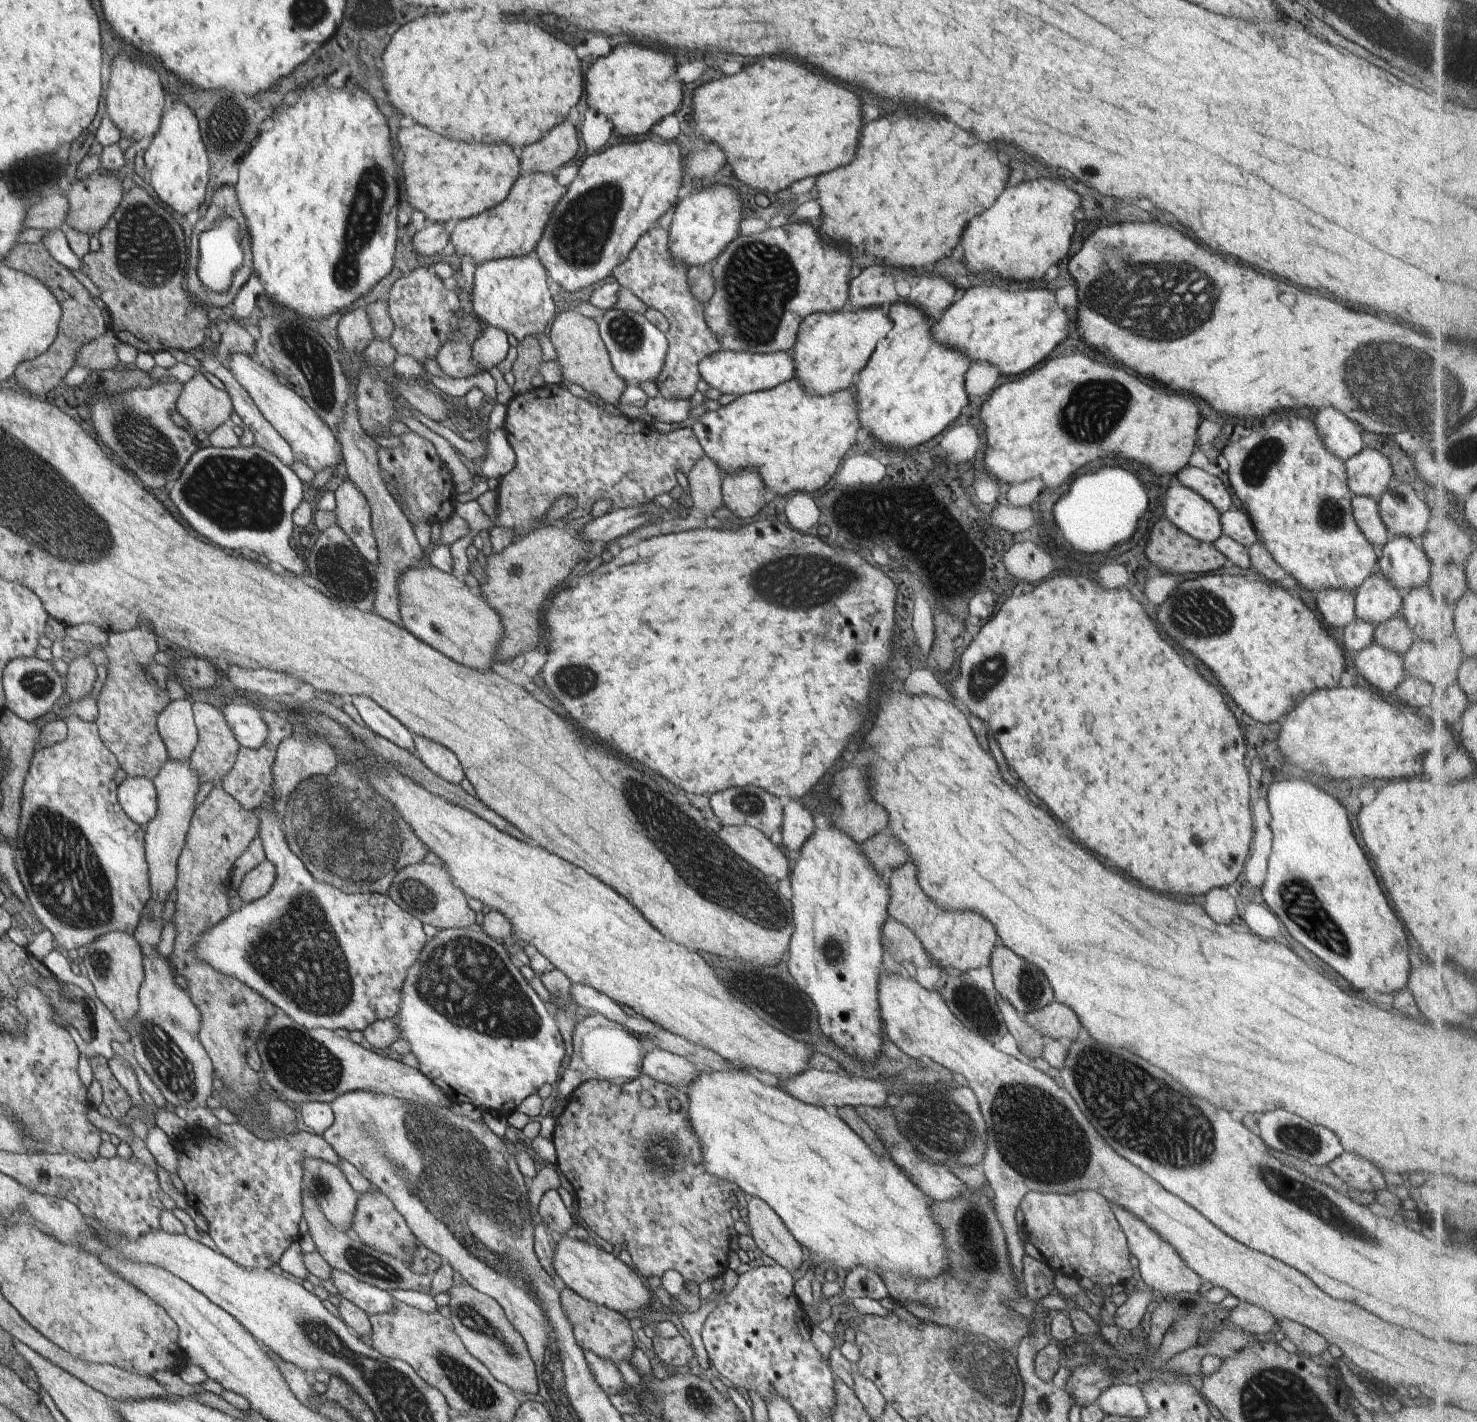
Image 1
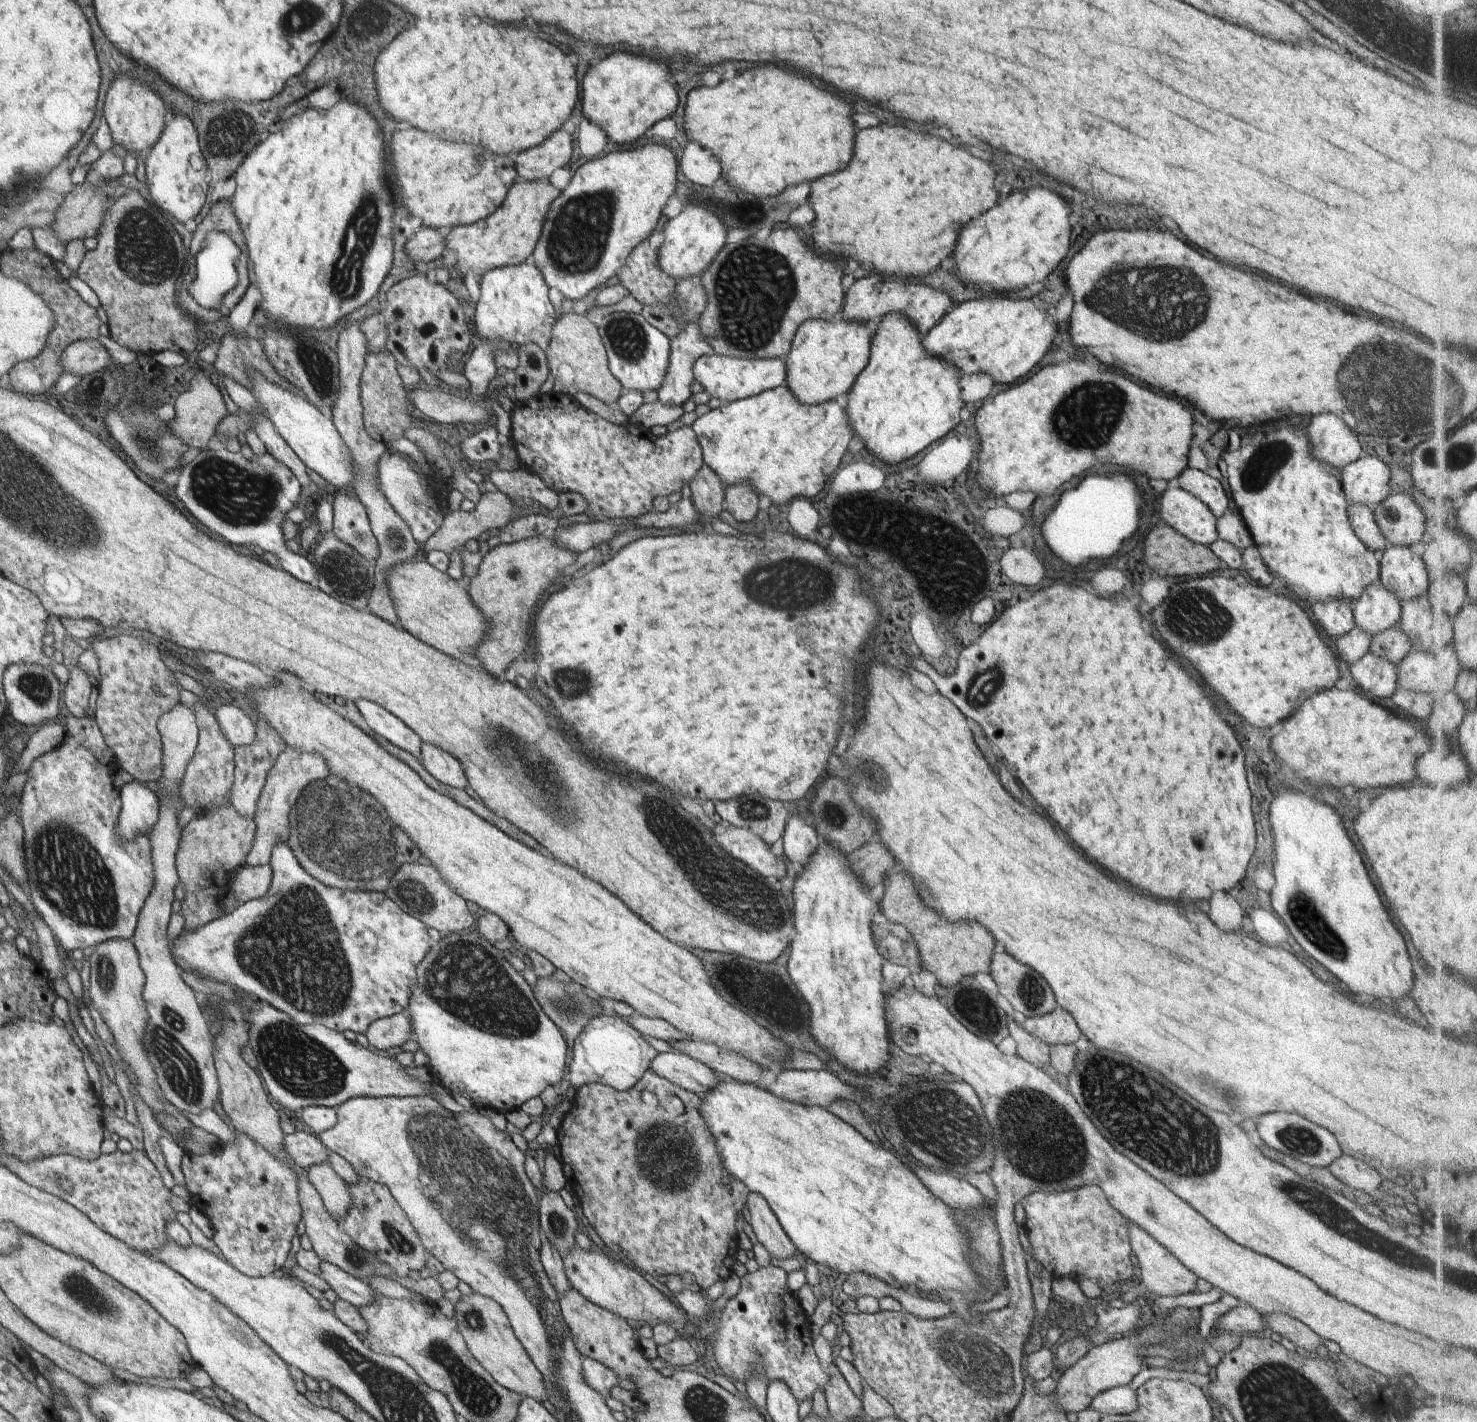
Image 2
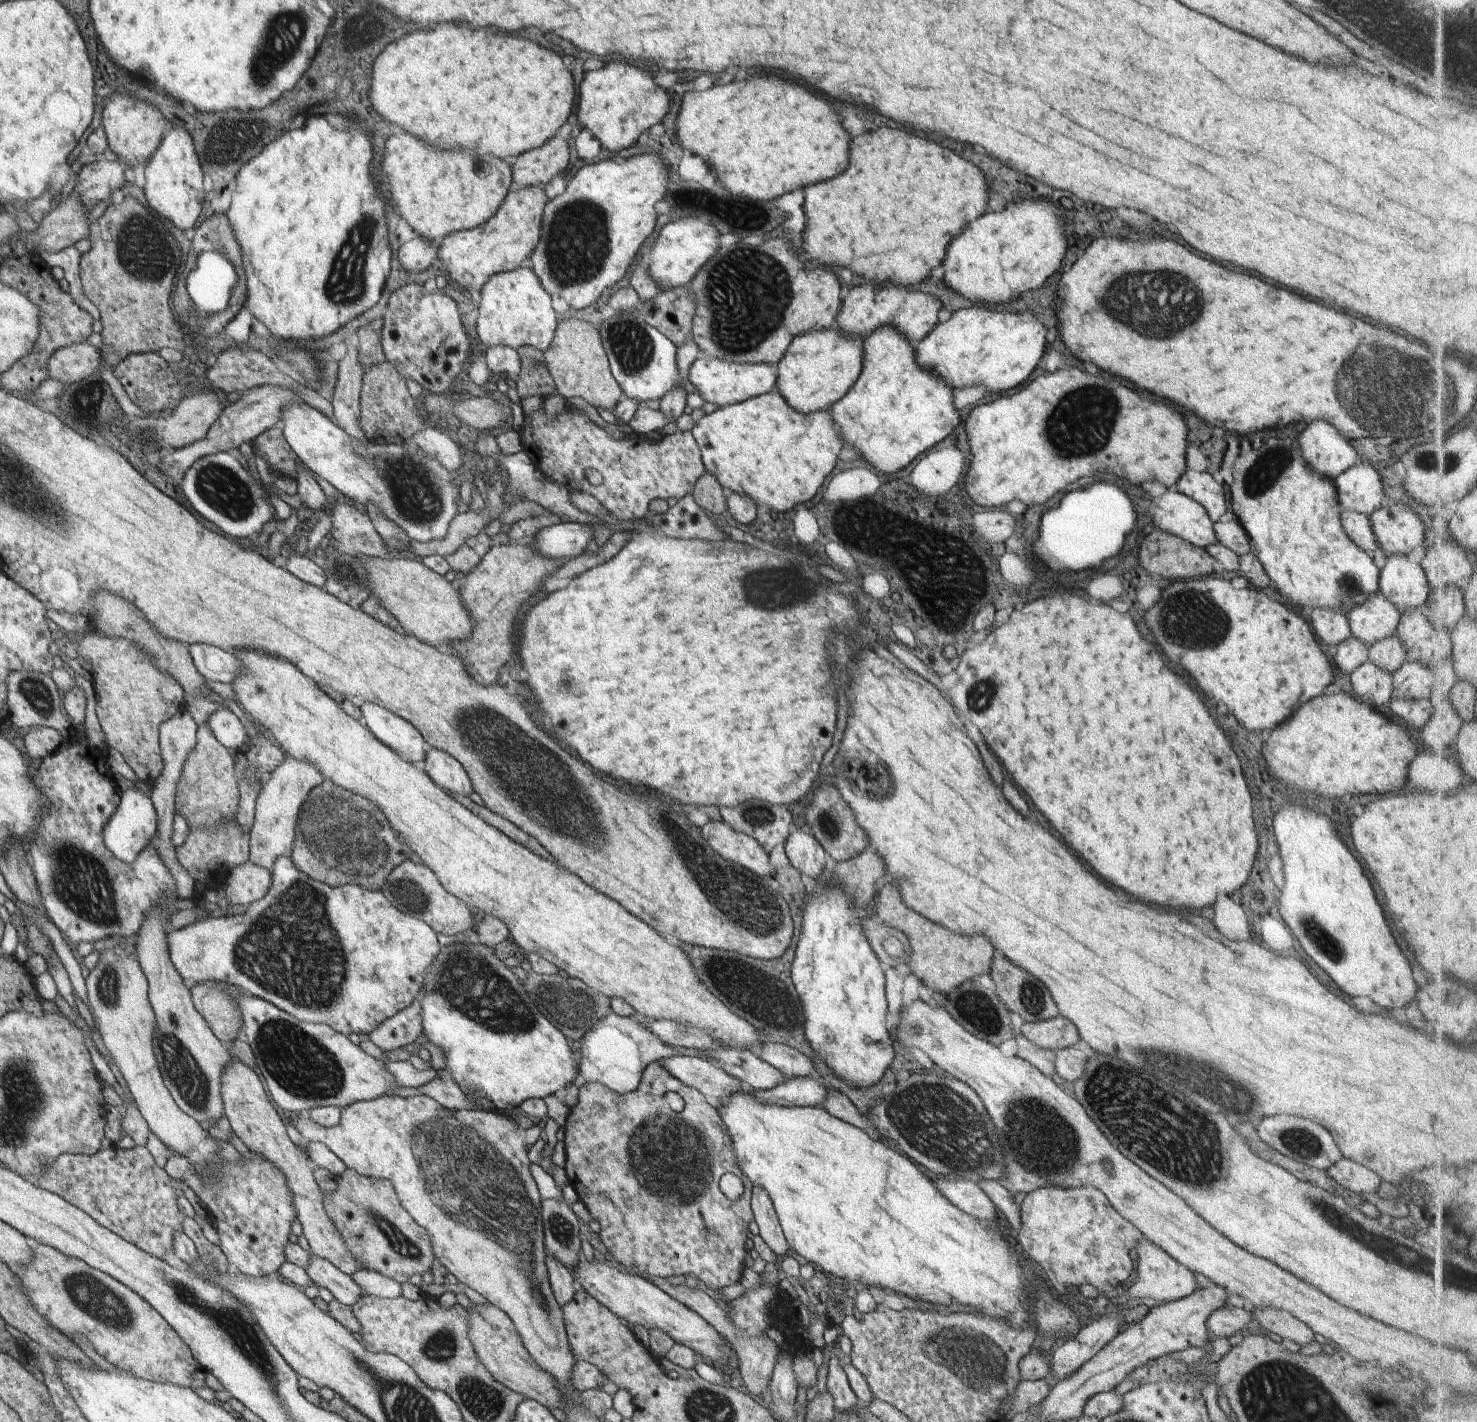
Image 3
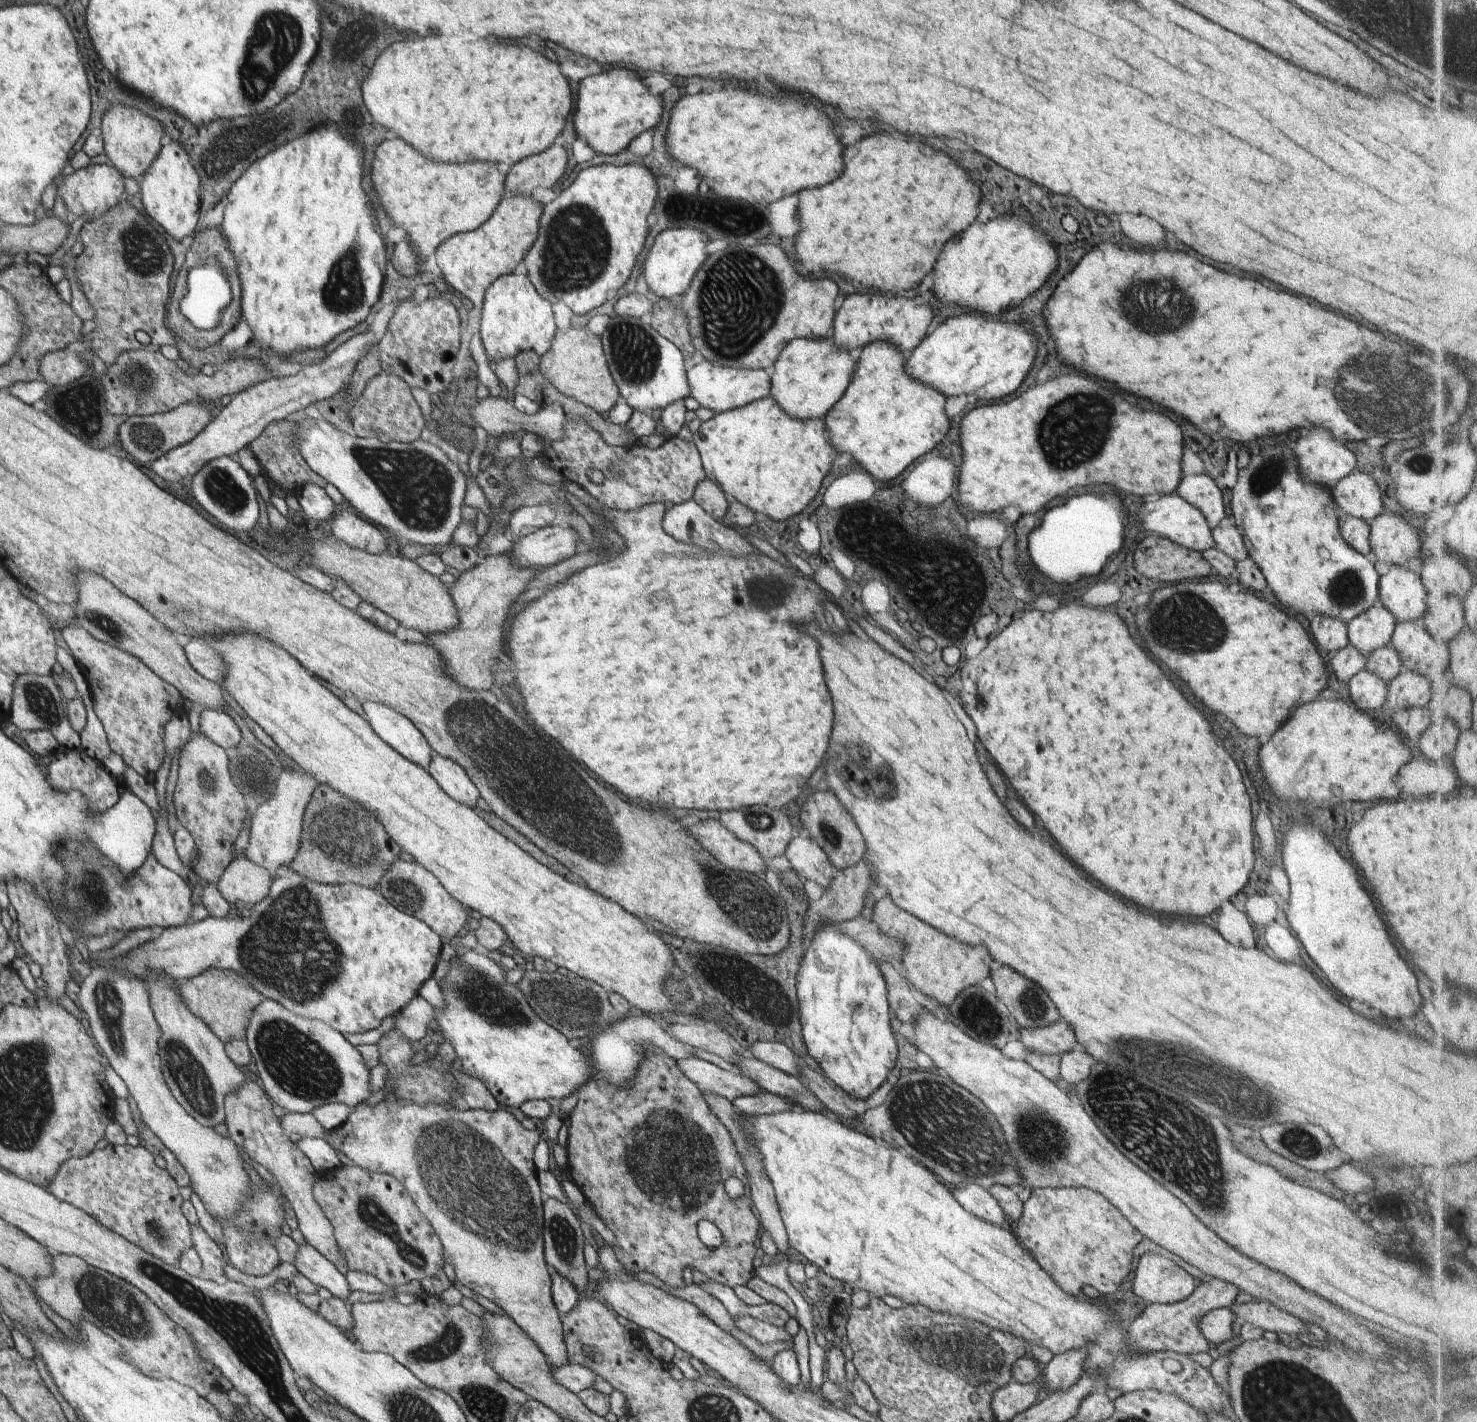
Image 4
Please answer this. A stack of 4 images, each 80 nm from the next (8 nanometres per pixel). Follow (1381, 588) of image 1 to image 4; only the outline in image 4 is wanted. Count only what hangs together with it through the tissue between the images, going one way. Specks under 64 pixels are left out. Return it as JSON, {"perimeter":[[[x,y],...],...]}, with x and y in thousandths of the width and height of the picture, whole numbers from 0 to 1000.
{"perimeter":[[[932,423],[912,439],[913,453],[926,463],[928,459],[942,453],[945,438],[945,434]]]}

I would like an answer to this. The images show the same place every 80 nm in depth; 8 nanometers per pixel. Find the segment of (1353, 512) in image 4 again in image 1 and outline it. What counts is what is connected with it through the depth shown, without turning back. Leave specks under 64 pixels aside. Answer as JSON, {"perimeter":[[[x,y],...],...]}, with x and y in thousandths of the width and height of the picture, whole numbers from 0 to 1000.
{"perimeter":[[[923,315],[911,326],[915,349],[928,350],[933,353],[944,340],[941,324],[933,316]]]}

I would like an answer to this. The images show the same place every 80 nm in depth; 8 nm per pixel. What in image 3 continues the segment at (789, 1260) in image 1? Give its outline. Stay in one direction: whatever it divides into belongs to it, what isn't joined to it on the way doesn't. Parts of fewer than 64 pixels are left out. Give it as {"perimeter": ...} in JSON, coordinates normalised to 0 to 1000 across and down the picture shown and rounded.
{"perimeter":[[[510,833],[508,842],[508,850],[510,857],[515,864],[515,869],[520,876],[529,884],[536,880],[535,876],[532,872],[527,857],[526,856],[525,848],[518,835],[515,833]]]}

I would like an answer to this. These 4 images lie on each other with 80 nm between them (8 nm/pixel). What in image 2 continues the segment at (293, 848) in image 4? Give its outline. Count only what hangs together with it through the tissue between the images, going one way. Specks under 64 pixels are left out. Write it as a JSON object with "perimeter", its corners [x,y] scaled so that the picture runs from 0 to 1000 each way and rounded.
{"perimeter":[[[194,525],[188,533],[181,544],[177,553],[174,569],[171,574],[173,578],[173,591],[170,599],[165,608],[175,610],[183,606],[185,597],[190,593],[195,592],[197,588],[196,574],[200,568],[203,558],[213,549],[217,549],[223,545],[223,542],[219,531],[215,530],[202,530],[200,527]]]}

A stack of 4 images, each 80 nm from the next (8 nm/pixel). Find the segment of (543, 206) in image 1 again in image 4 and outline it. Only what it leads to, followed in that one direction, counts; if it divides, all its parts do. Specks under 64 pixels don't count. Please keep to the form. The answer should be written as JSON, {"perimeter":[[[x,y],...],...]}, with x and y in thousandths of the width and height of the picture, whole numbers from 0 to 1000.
{"perimeter":[[[343,137],[326,159],[316,164],[308,165],[295,175],[295,181],[299,191],[299,195],[320,215],[326,216],[333,199],[347,192],[362,172],[368,146],[359,137]]]}

